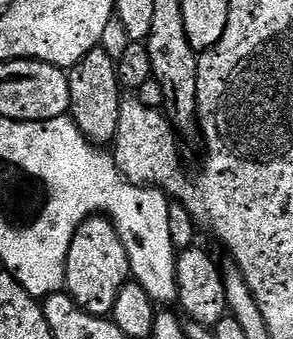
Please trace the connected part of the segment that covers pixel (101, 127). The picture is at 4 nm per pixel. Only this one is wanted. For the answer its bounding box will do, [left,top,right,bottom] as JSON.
[68,45,124,145]

